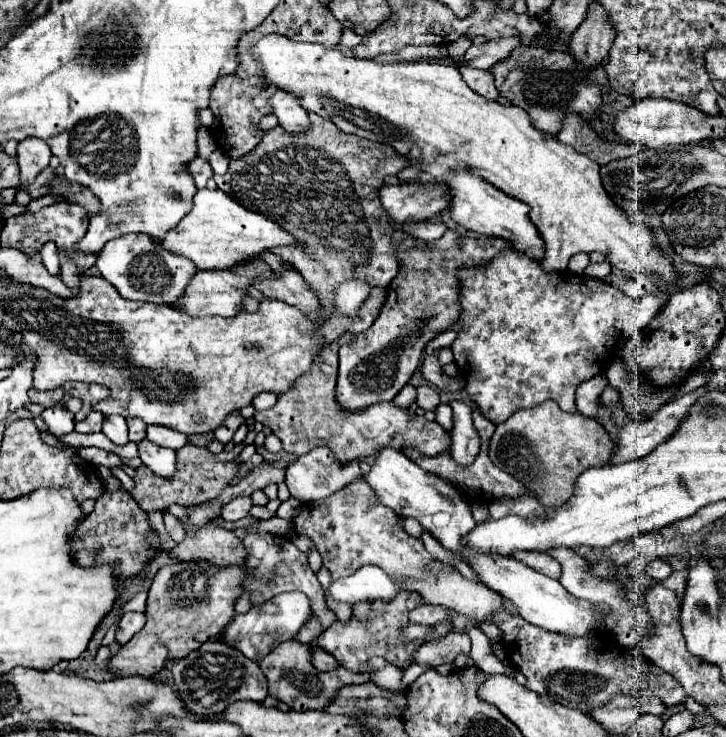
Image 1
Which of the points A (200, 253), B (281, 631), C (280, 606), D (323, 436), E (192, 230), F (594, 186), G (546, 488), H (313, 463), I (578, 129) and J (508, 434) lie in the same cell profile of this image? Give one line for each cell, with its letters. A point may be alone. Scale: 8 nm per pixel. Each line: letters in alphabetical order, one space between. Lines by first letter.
A E
B C
D
F
G J
H
I

